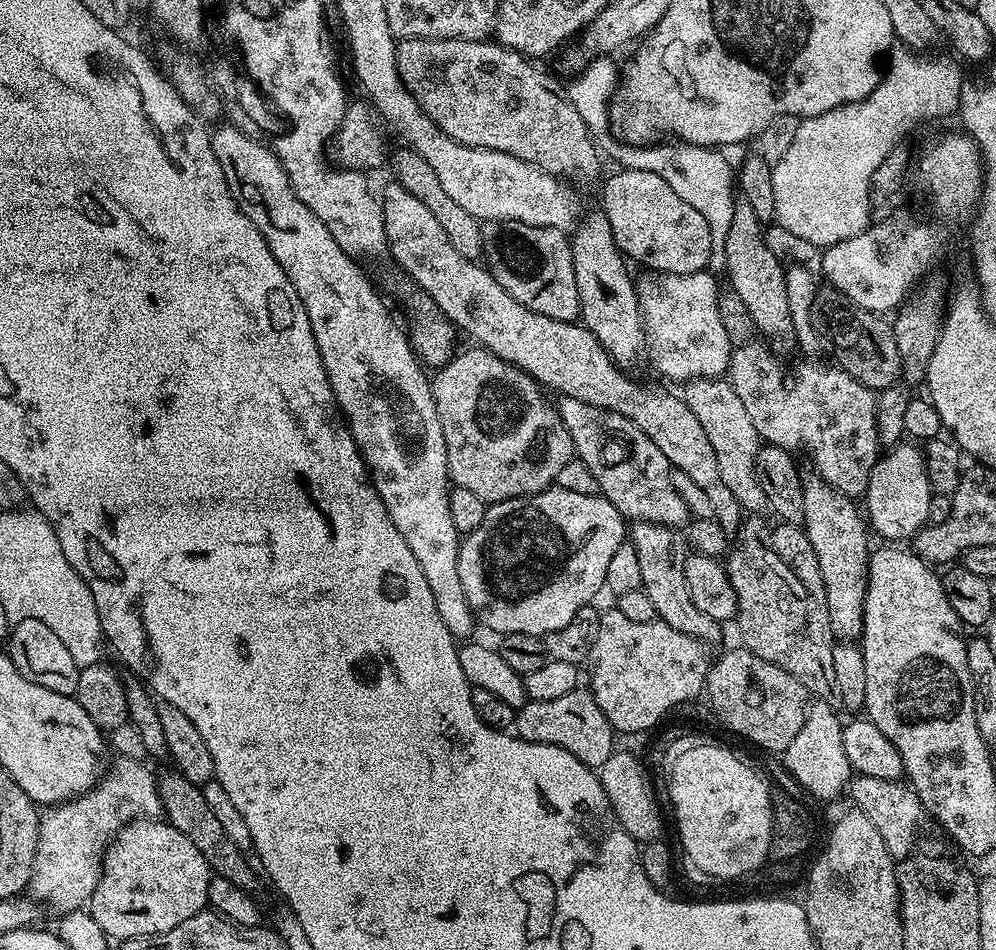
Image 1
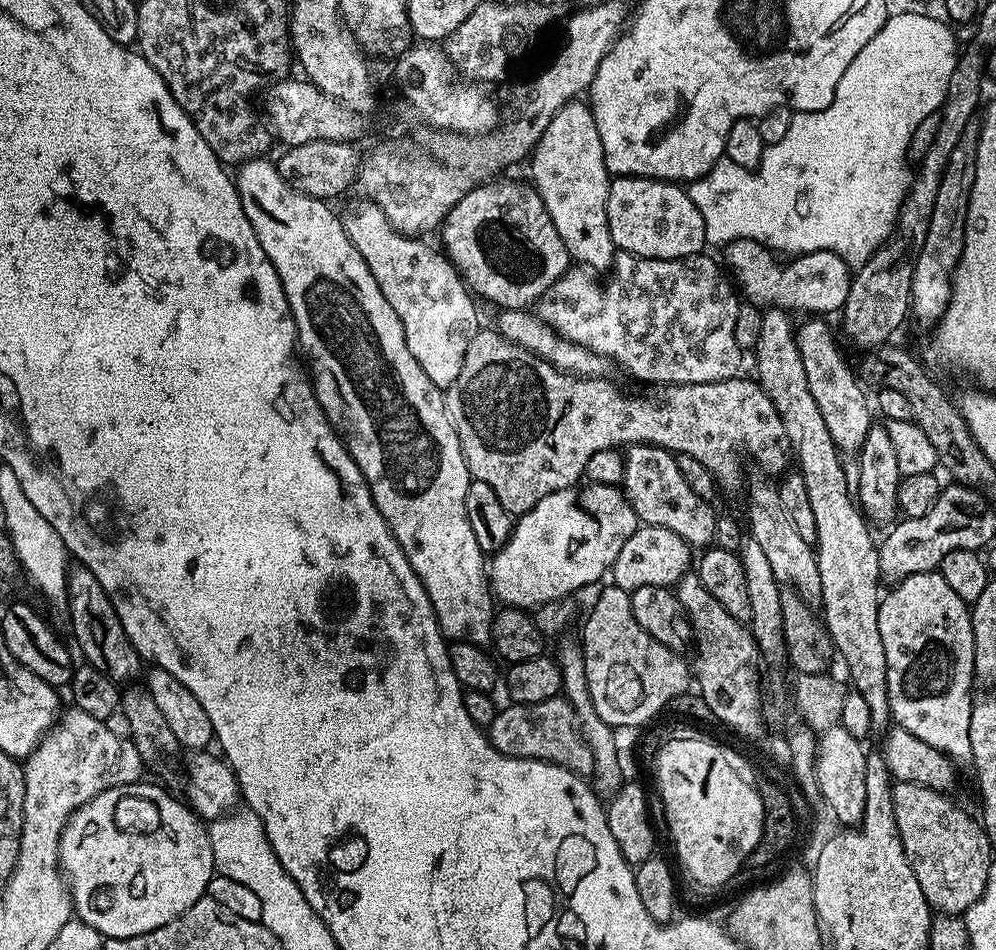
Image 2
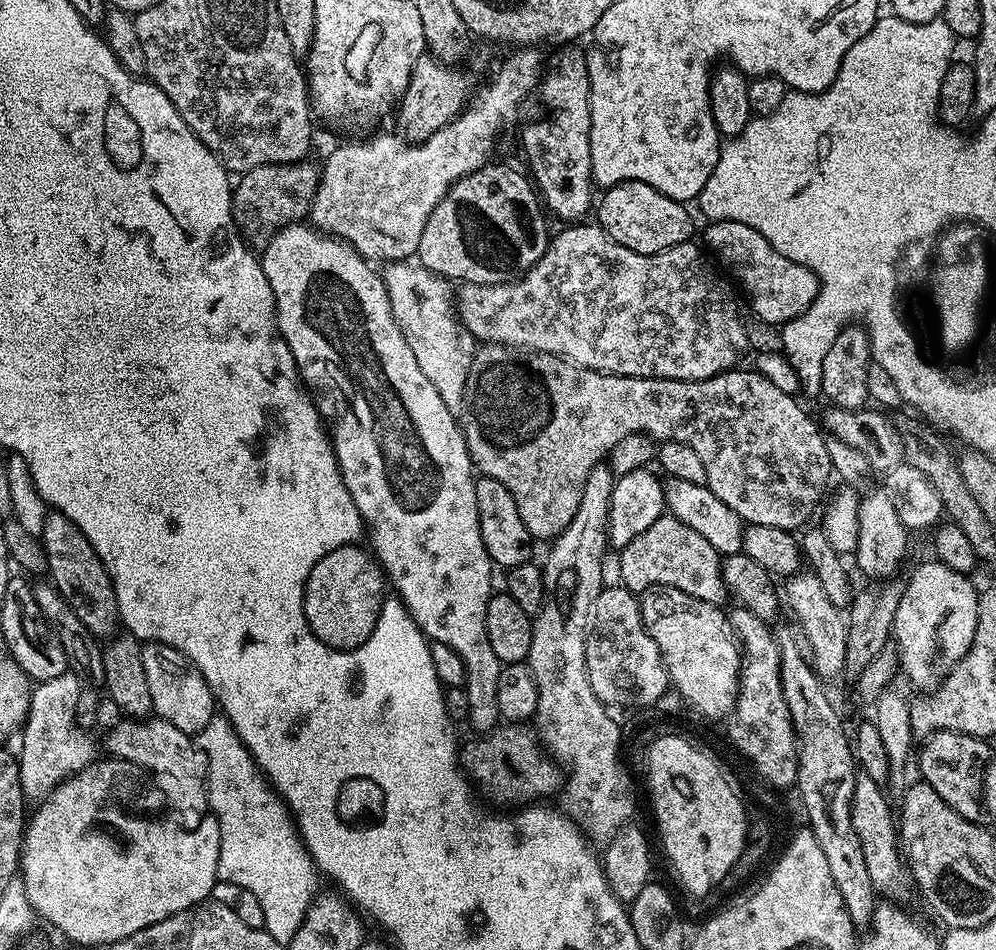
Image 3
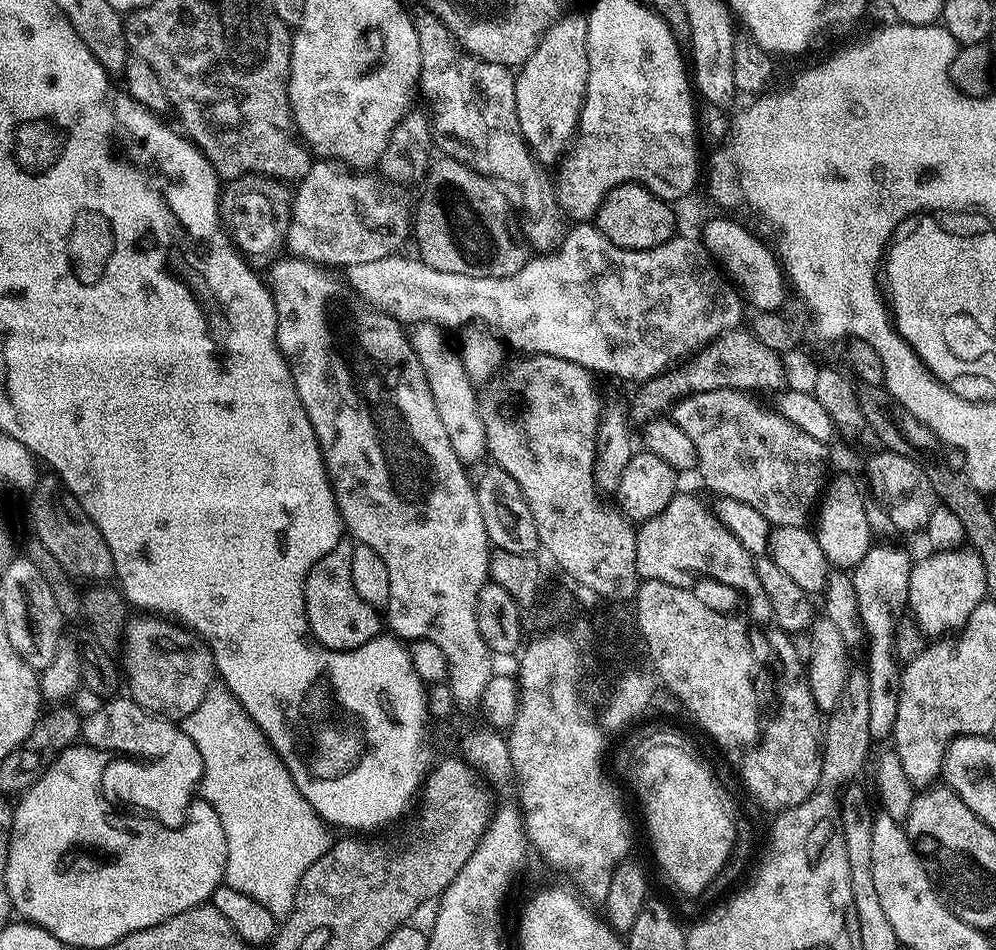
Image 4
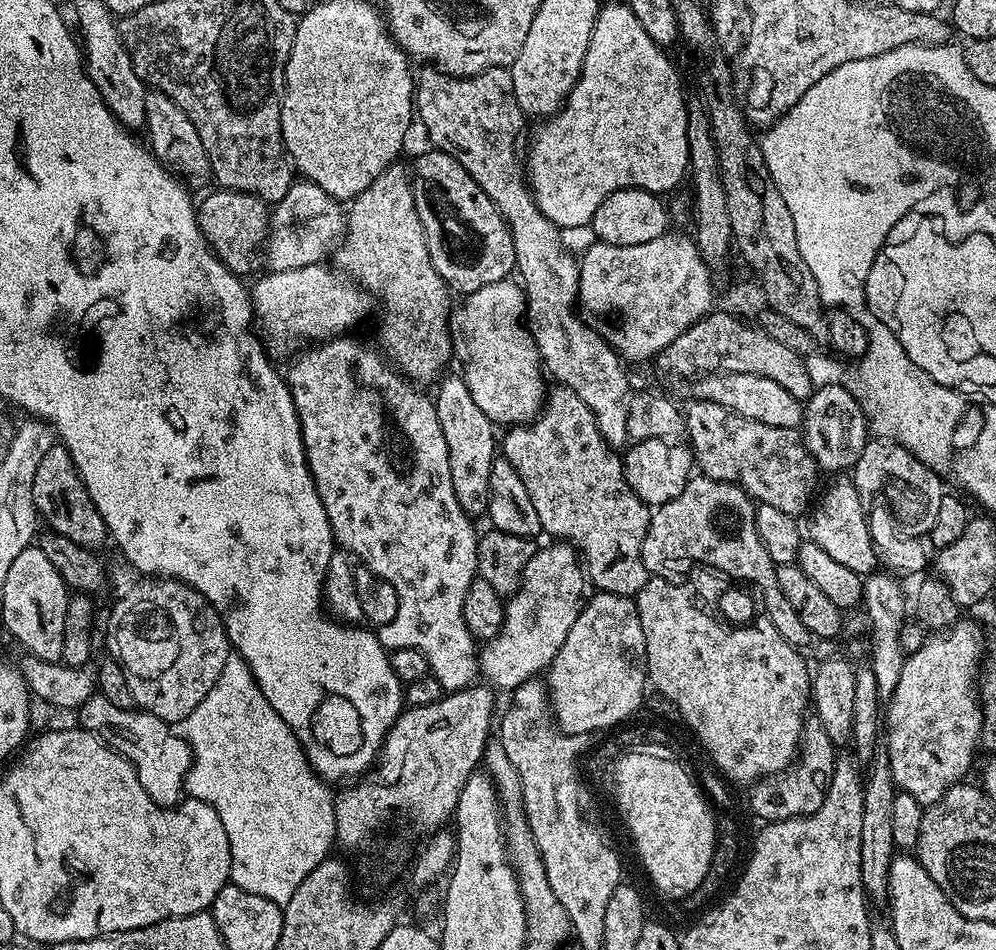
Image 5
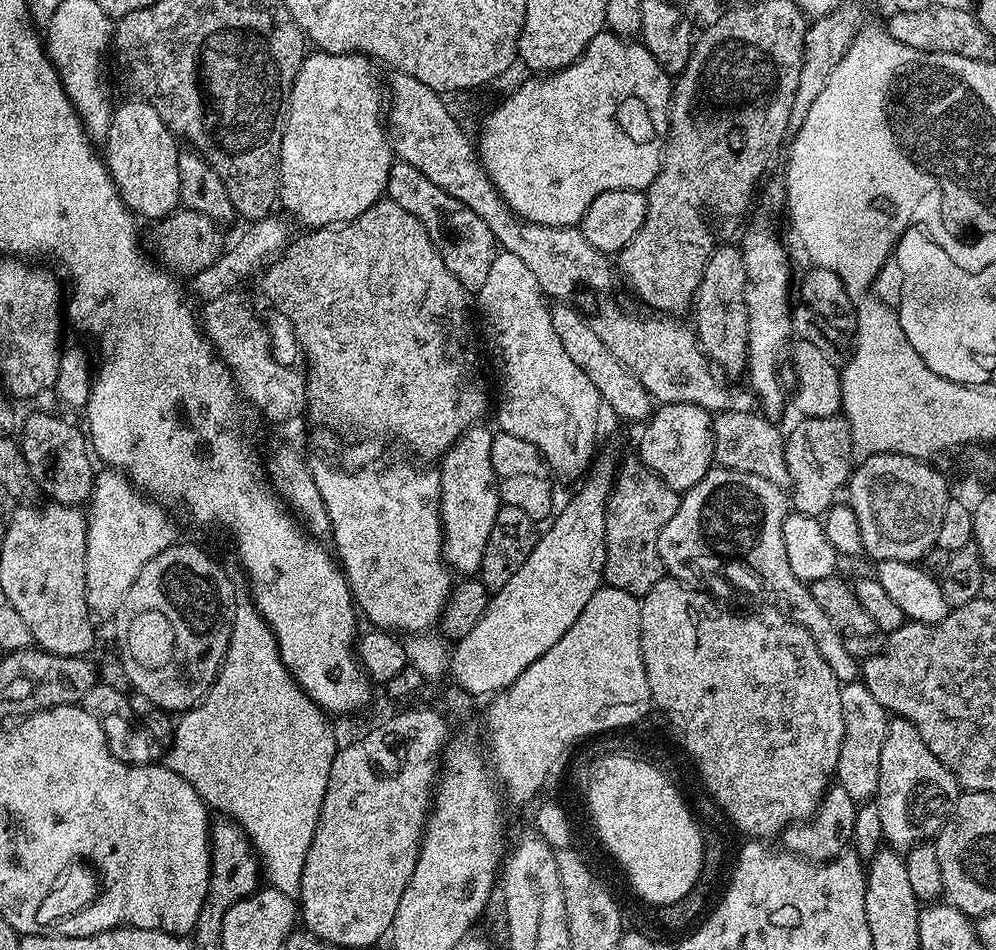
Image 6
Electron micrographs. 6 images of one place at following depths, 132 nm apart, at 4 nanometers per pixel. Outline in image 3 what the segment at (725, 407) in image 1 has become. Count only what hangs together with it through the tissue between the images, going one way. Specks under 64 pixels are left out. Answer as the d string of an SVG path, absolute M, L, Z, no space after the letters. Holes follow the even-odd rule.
M801 570L795 576L787 577L782 584L782 596L786 601L786 608L796 612L796 620L804 631L803 643L808 643L807 651L810 653L810 663L816 670L816 675L825 682L831 682L839 672L845 671L846 662L846 634L848 626L846 616L841 609L830 602L822 582L818 582L815 572Z

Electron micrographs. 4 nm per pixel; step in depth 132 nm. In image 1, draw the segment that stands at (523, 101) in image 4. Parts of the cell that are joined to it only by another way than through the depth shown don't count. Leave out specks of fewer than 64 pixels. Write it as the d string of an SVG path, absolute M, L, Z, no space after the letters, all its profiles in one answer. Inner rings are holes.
M596 214L593 220L581 219L570 239L574 258L574 282L578 282L579 319L594 334L594 338L598 338L598 342L617 364L629 366L645 351L646 333L634 276L628 273L629 265L624 253L616 247L610 222L606 222L603 214Z

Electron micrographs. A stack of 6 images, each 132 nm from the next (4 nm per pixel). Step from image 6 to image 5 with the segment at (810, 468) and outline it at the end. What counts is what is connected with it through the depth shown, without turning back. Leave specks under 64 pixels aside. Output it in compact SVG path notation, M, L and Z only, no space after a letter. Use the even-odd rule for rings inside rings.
M830 384L817 387L804 404L802 435L817 469L824 471L825 468L829 474L844 474L855 468L858 458L862 458L862 450L870 439L870 429L864 411L849 390Z

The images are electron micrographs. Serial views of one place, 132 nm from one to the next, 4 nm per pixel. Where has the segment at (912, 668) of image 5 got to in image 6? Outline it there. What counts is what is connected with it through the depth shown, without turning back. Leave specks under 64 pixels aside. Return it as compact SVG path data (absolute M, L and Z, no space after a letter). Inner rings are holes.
M889 719L874 797L887 847L907 854L915 844L931 841L944 827L944 821L952 813L952 805L961 791L954 774L950 774L934 754L930 754L930 746L922 742L922 734L918 734L916 727L908 720Z

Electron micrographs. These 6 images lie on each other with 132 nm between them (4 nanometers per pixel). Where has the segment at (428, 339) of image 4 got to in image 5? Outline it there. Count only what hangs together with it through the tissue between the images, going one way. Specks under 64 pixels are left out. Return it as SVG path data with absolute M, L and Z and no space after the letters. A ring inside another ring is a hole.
M463 375L447 376L435 385L434 403L442 434L446 438L446 450L450 454L450 478L454 482L454 494L458 494L458 502L464 513L479 518L488 510L490 466L498 458L498 432L492 420L482 414L474 398L470 398L470 390Z

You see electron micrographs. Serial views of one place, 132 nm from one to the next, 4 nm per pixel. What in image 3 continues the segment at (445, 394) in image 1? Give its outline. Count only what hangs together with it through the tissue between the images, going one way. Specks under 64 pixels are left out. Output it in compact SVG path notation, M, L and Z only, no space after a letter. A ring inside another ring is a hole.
M489 344L477 347L474 358L470 362L470 374L466 378L464 391L464 406L462 409L462 431L464 441L468 443L468 452L472 463L483 475L494 478L510 490L514 498L514 506L518 506L518 514L522 514L522 522L526 522L526 530L533 541L545 540L551 542L570 526L574 514L578 514L578 502L582 502L580 480L586 480L586 474L594 470L596 464L607 457L608 451L618 442L618 438L626 438L631 432L645 432L653 441L663 442L673 440L689 444L698 458L702 458L702 466L706 466L706 487L714 493L734 514L738 514L745 525L772 526L788 531L797 531L823 501L824 492L829 478L832 478L833 468L828 456L827 439L819 426L809 414L796 405L797 397L778 390L775 379L759 376L756 372L740 372L729 370L719 376L711 376L708 380L653 380L646 376L615 376L609 372L595 372L589 368L578 366L561 356L545 352L531 352L529 348L512 348L509 344Z

